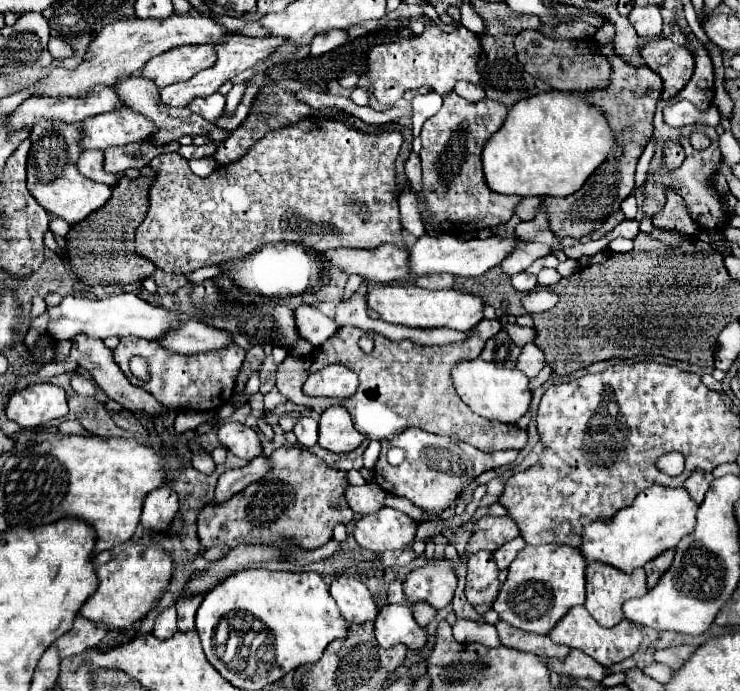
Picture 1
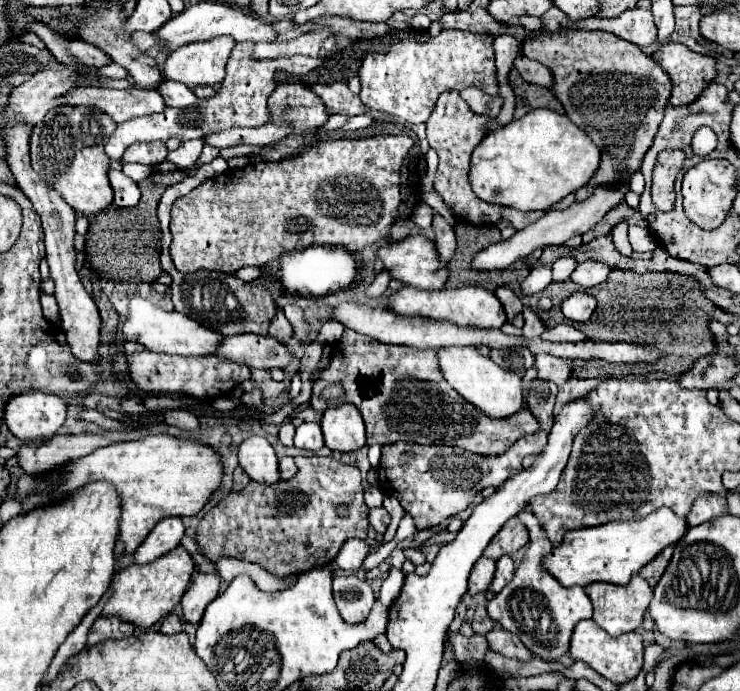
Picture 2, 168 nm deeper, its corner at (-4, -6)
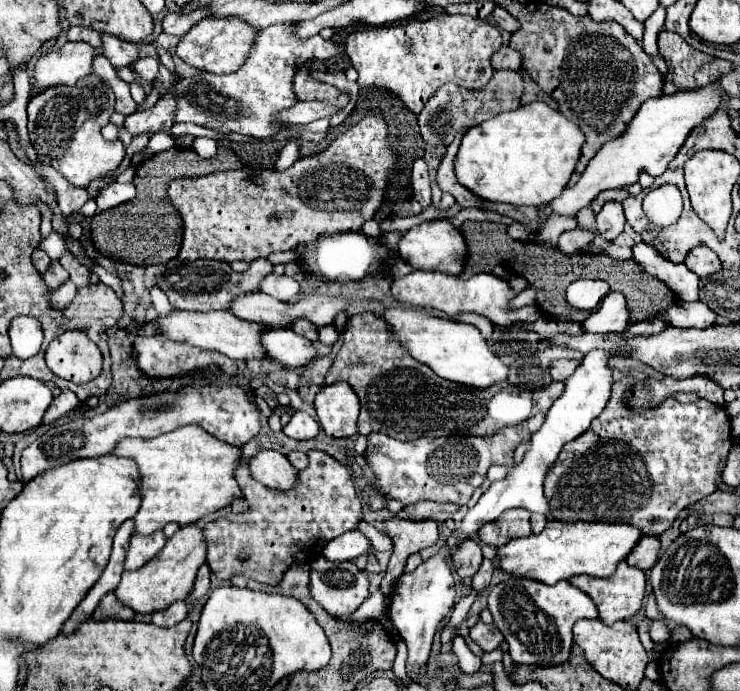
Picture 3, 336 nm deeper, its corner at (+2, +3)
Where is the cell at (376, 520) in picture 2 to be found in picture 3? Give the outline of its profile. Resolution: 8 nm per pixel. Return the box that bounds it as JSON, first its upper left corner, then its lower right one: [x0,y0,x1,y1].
[381,520,437,594]

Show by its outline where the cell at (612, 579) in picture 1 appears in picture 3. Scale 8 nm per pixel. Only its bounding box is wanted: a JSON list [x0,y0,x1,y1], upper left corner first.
[569,560,645,626]

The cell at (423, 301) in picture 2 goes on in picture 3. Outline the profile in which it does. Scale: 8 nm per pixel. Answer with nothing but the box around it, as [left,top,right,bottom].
[391,270,541,326]

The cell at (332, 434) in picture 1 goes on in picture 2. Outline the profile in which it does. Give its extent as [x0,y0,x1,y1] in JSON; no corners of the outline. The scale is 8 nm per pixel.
[321,403,365,453]

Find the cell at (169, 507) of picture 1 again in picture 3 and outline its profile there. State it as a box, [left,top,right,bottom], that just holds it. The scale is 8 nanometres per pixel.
[125,532,165,570]

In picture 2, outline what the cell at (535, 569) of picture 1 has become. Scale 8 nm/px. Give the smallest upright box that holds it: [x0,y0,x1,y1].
[489,511,591,661]

